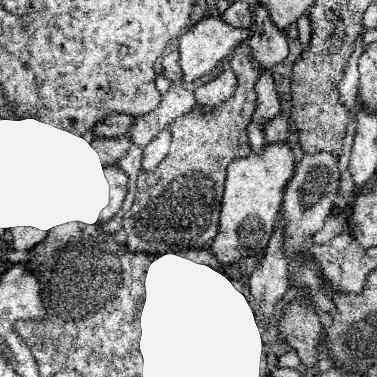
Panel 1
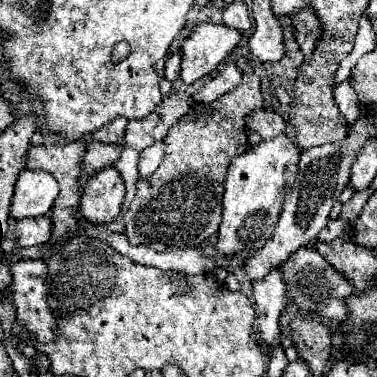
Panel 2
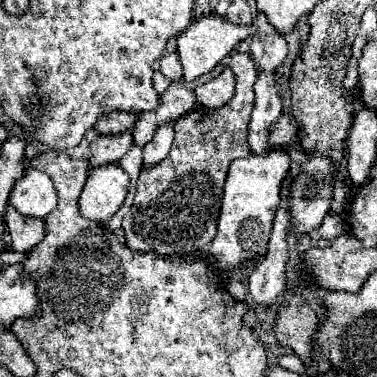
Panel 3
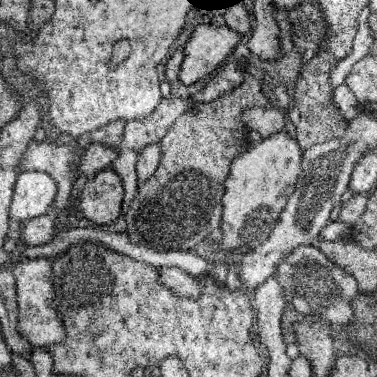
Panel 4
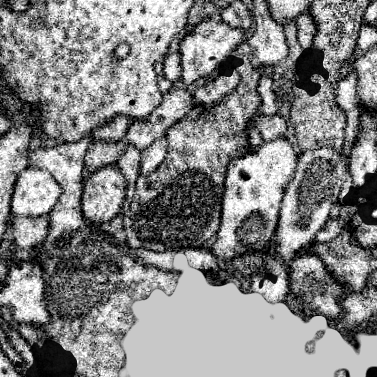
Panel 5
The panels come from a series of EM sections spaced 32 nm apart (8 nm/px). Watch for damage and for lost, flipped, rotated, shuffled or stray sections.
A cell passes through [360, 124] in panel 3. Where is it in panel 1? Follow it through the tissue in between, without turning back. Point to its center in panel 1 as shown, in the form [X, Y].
[366, 151]

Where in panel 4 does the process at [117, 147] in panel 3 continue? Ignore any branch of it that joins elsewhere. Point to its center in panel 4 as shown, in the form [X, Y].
[97, 157]

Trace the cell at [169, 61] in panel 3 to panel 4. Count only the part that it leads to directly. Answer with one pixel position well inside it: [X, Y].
[172, 70]

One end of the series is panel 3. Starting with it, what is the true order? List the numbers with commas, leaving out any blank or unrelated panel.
3, 1, 5, 2, 4

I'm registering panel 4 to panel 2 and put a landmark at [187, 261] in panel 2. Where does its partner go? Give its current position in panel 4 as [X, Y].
[187, 261]

